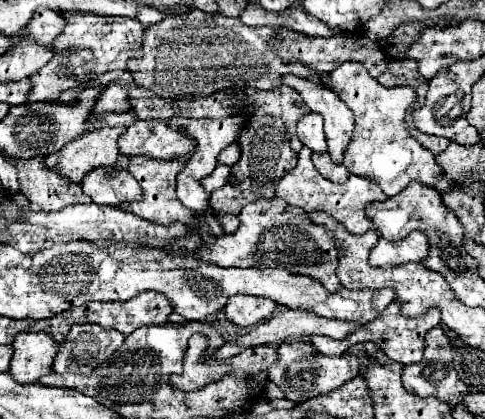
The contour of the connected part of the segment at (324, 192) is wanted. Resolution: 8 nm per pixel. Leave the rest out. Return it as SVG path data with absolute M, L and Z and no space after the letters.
M302 147L302 151L298 153L298 165L288 173L284 173L284 177L278 181L276 197L284 199L288 205L304 209L306 213L314 209L326 211L336 221L340 221L350 233L366 233L368 229L374 229L374 223L366 217L366 205L374 201L386 201L388 197L382 193L382 189L378 189L374 181L368 181L366 177L358 177L358 175L350 175L350 179L344 185L332 183L318 173L310 157L312 157L312 151L308 147Z

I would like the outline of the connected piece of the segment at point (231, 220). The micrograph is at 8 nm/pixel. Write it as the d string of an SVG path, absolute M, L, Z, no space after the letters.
M218 213L216 219L218 219L218 223L222 225L222 229L226 233L234 233L236 227L238 227L238 217L234 217L234 215L222 215L222 213Z

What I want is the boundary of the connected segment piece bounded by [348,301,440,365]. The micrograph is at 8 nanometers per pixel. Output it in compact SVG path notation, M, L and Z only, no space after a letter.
M394 301L384 313L378 315L378 319L366 323L364 327L360 327L360 329L358 329L354 335L350 335L348 339L350 339L352 343L372 341L372 343L376 343L376 345L382 345L382 351L384 351L390 359L394 359L394 361L398 361L398 363L402 363L402 365L412 365L412 363L416 363L416 361L422 361L424 335L426 335L428 329L436 327L438 323L440 323L440 313L438 313L438 309L428 309L422 317L412 319L412 317L404 317L404 315L400 313L398 303Z

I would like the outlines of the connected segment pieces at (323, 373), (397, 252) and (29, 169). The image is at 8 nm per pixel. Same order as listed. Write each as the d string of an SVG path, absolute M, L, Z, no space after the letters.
M304 341L282 343L276 349L276 353L278 353L278 359L268 369L268 381L276 383L284 391L286 399L290 399L294 403L302 403L306 399L312 399L312 397L318 397L318 395L324 395L324 393L338 389L346 381L354 379L358 375L358 369L360 369L358 357L348 357L348 355L326 357L326 355L316 353Z
M412 231L402 241L386 241L380 239L378 245L370 251L370 265L404 265L404 263L420 263L428 253L428 239L420 231Z
M4 155L18 169L20 193L34 205L40 205L44 211L58 211L74 203L90 203L90 199L80 191L82 187L70 187L60 173L46 173L46 167L40 159L14 159Z

